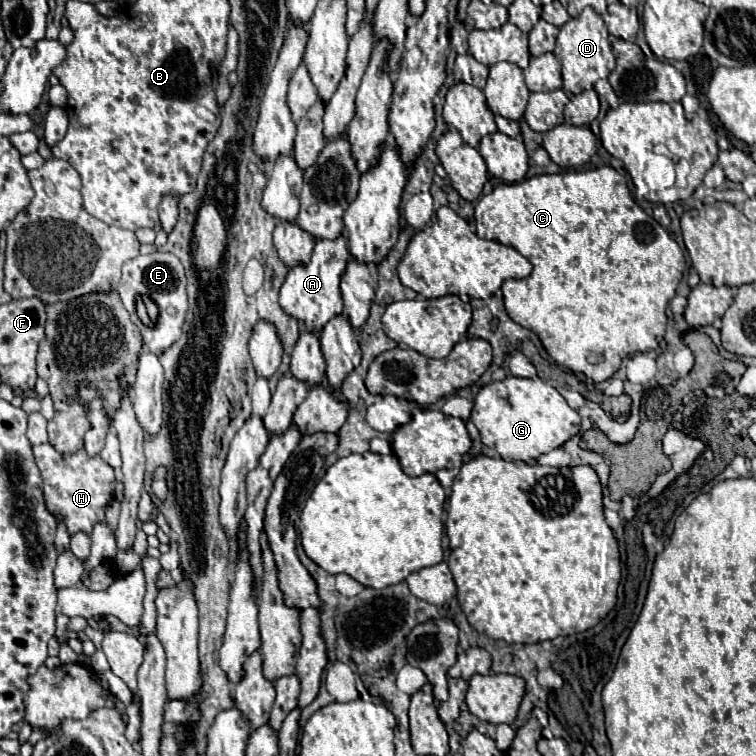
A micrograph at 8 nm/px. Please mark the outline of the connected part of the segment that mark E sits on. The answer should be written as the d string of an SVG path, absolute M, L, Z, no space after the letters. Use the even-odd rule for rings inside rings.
M153 252L147 256L137 256L129 262L123 264L123 274L117 286L117 292L123 300L125 310L131 314L131 322L139 328L141 336L143 336L143 348L151 350L153 354L161 356L163 350L167 350L175 340L181 338L181 328L185 322L185 312L187 312L187 278L183 272L183 264L179 262L179 258L171 252ZM147 294L159 308L159 318L157 324L147 328L145 324L141 324L139 316L135 314L135 298Z

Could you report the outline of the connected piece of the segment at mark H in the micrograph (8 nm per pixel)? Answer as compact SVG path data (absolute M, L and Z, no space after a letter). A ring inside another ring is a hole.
M51 444L33 446L33 454L45 480L43 494L45 494L49 512L65 516L69 534L75 534L79 530L91 534L91 528L95 526L95 522L105 520L105 506L113 500L113 494L111 494L115 486L113 468L107 466L99 456L89 458L85 450L79 450L73 456L63 456Z

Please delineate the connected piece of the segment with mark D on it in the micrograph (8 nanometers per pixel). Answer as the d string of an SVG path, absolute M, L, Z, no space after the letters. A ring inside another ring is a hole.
M585 8L577 18L571 18L567 24L561 26L553 54L563 64L563 90L567 94L581 94L583 90L593 88L597 80L607 78L609 72L615 68L615 56L611 52L607 26L593 8Z

